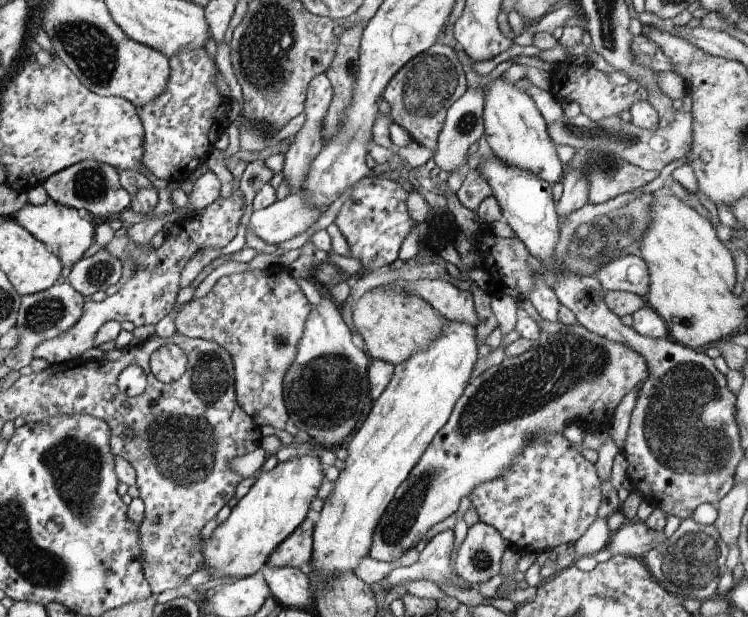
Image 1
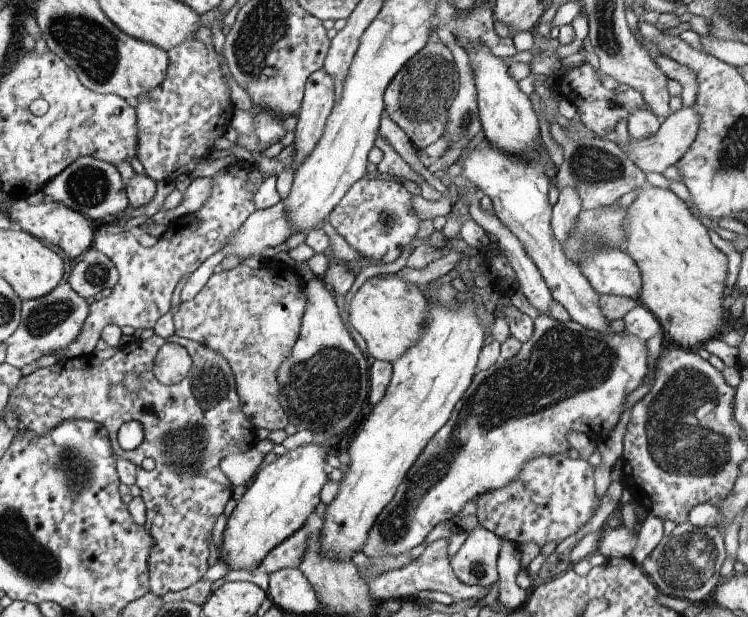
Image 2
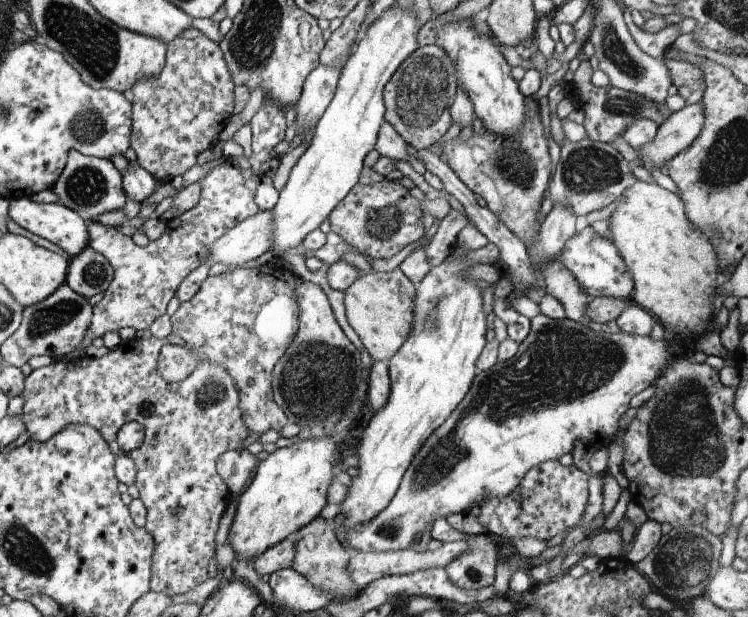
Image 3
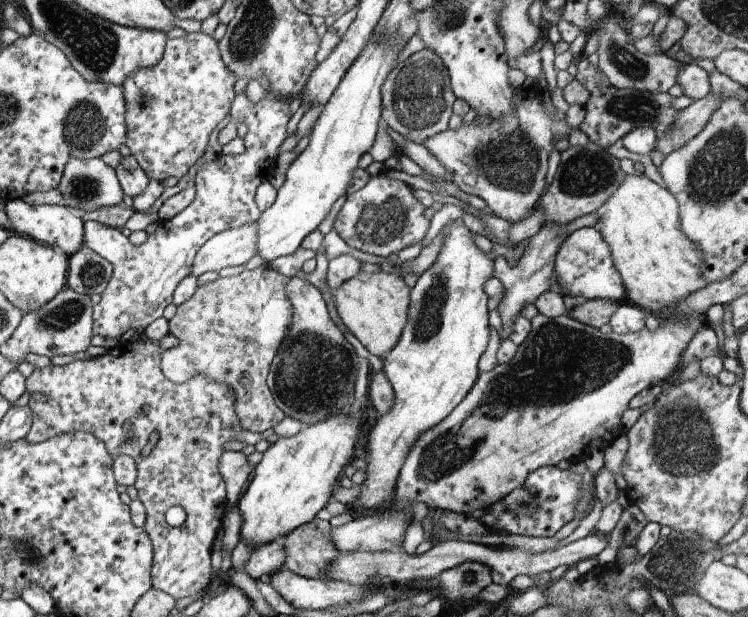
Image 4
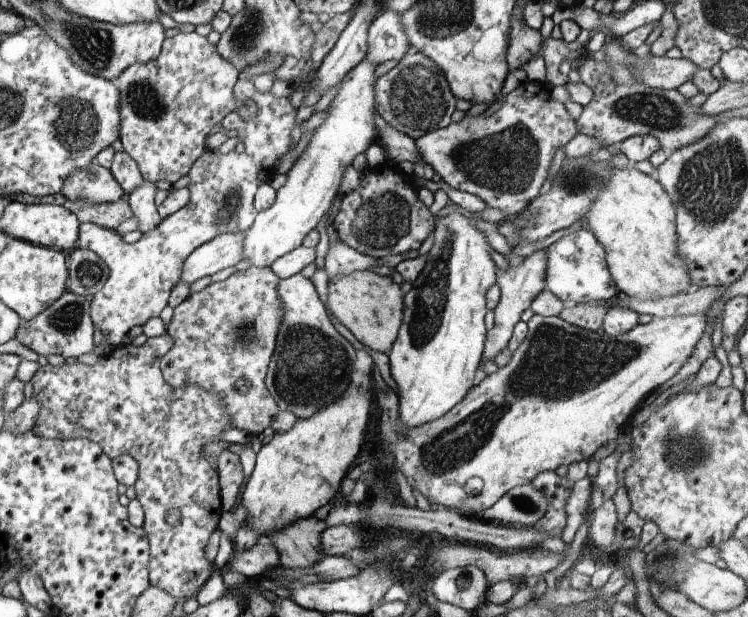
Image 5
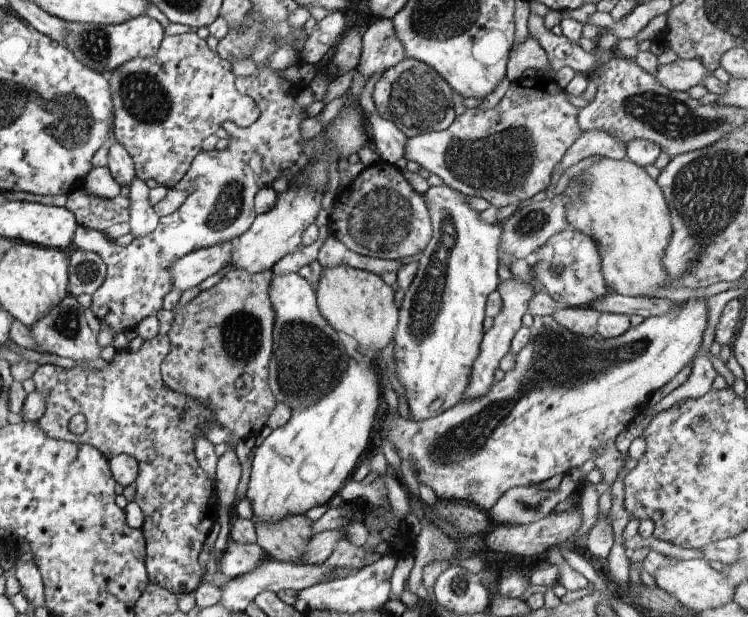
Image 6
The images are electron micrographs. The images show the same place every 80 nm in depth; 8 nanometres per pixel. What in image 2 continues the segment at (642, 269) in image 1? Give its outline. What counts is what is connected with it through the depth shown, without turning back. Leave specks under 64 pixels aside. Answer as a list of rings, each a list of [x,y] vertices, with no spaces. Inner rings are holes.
[[[601,249],[598,253],[583,253],[576,264],[600,295],[622,295],[638,300],[643,283],[641,270],[626,251]]]

